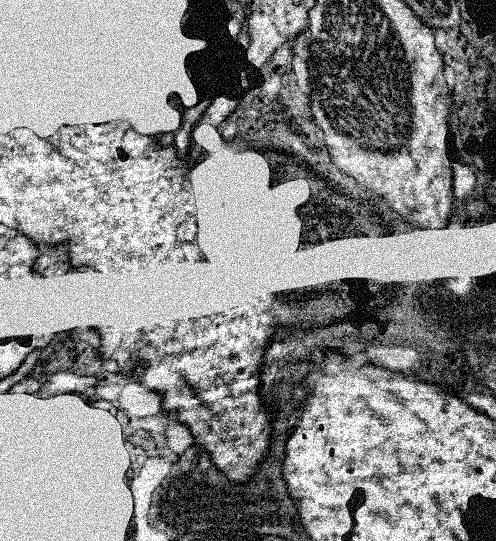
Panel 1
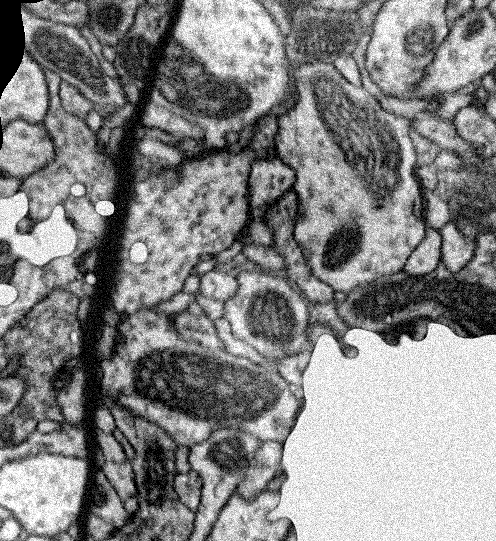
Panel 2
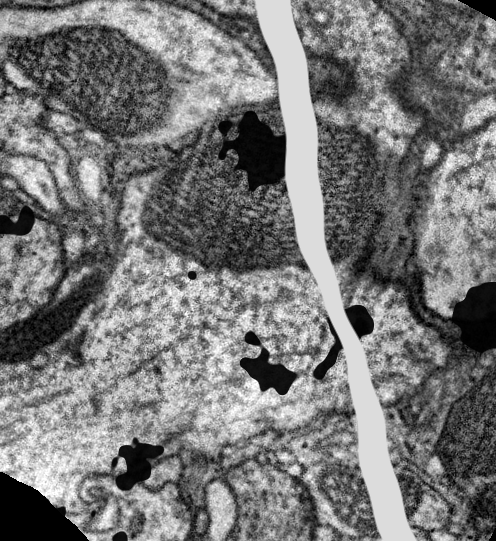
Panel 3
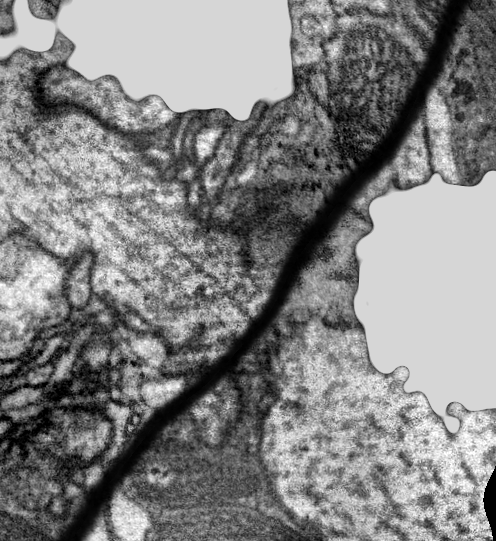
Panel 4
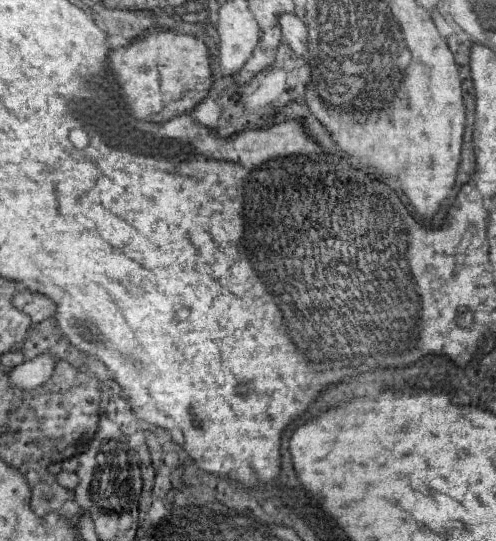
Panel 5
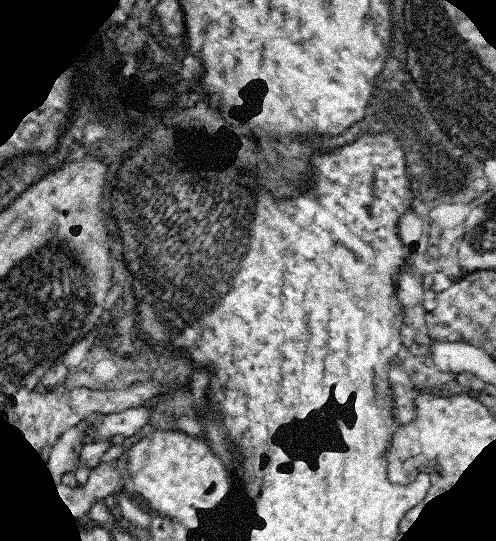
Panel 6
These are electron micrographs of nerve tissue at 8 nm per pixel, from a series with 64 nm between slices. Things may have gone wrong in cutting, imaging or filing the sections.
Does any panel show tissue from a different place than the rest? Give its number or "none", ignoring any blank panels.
2

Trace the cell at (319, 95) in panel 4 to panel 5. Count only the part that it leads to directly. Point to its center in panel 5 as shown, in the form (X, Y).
(296, 34)

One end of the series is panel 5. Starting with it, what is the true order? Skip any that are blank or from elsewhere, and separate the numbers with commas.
5, 3, 6, 1, 4

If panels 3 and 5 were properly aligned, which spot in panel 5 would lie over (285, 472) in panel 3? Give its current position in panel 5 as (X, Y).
(99, 410)

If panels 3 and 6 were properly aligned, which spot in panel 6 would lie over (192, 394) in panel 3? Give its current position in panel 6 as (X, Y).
(348, 348)

